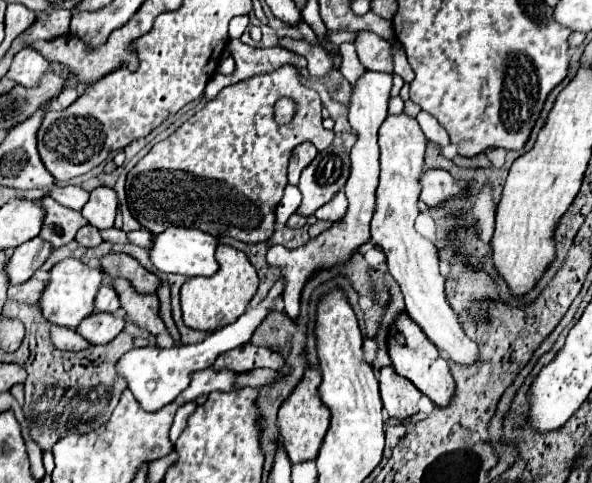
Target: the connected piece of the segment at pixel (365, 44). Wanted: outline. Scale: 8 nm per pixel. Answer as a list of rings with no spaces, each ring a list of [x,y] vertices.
[[[357,32],[355,46],[357,46],[359,62],[367,70],[393,74],[393,50],[387,40],[383,40],[373,32]]]

